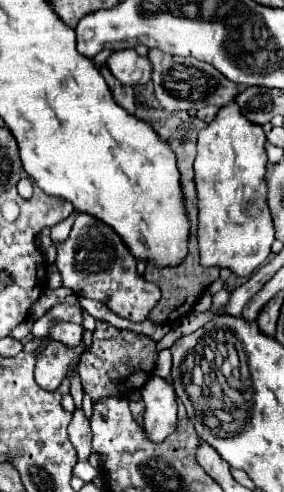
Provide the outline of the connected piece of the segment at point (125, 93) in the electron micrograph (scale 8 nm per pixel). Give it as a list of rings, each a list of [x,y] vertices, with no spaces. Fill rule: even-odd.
[[[101,66],[99,70],[101,70],[103,78],[107,80],[109,90],[111,90],[111,94],[113,94],[115,102],[117,102],[121,108],[125,108],[129,114],[135,114],[137,106],[135,106],[135,94],[133,94],[133,86],[123,86],[123,84],[119,84],[119,82],[117,82],[117,80],[111,76],[111,72],[107,70],[107,66]]]

